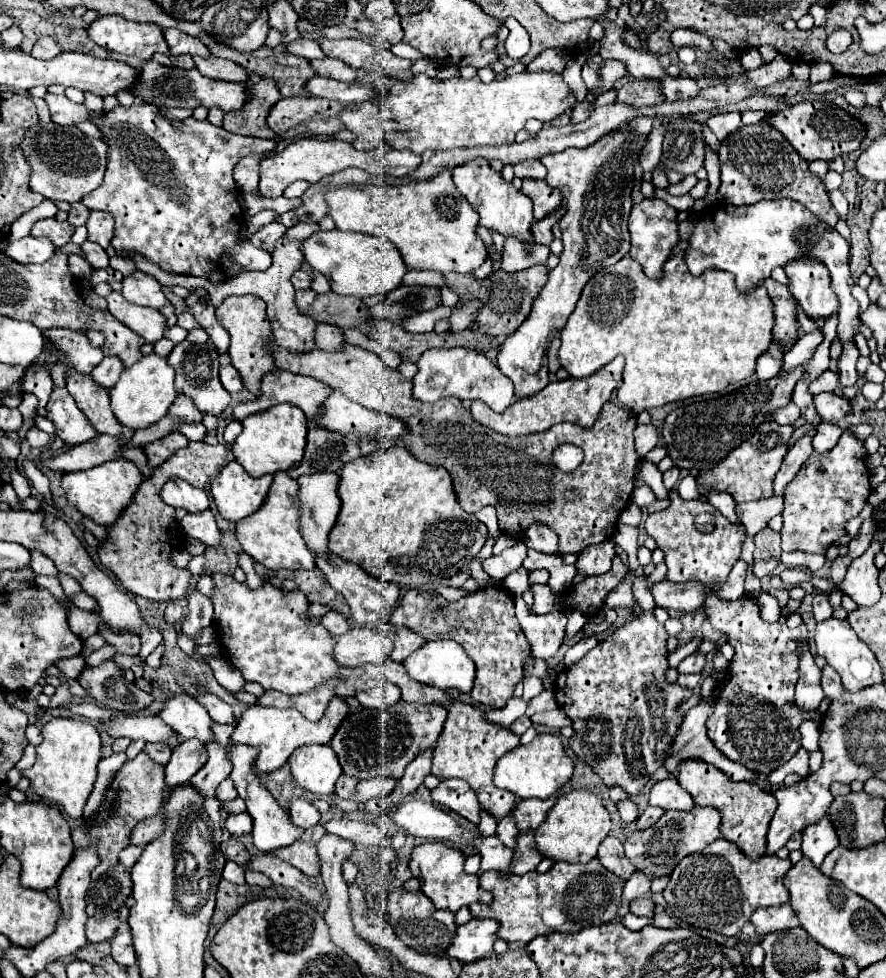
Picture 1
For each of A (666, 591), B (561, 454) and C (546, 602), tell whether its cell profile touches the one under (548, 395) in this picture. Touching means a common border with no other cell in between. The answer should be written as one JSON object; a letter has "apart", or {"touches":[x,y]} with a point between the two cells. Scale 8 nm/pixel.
{"A":"apart","B":"apart","C":"apart"}

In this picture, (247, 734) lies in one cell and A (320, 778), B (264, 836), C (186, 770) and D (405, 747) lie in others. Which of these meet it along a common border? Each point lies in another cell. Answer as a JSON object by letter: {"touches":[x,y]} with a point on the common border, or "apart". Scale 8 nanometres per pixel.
{"A":{"touches":[305,744]},"B":{"touches":[256,754]},"C":"apart","D":{"touches":[339,726]}}

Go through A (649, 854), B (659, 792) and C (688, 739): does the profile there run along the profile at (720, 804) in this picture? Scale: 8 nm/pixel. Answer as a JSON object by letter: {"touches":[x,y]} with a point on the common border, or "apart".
{"A":{"touches":[716,810]},"B":{"touches":[684,789]},"C":{"touches":[722,772]}}

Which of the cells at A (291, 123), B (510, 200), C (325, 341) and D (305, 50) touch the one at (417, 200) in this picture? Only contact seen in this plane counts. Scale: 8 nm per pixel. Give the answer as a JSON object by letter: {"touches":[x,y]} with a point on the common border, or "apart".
{"A":"apart","B":{"touches":[464,197]},"C":"apart","D":"apart"}

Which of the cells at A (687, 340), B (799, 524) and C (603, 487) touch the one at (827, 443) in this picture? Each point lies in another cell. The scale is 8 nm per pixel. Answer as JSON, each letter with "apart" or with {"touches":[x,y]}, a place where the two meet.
{"A":"apart","B":{"touches":[832,447]},"C":"apart"}

